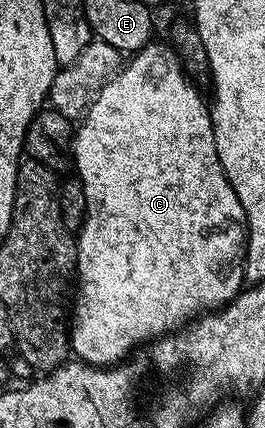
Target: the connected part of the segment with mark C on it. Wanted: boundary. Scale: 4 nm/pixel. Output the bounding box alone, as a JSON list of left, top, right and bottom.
[70,42,248,366]

